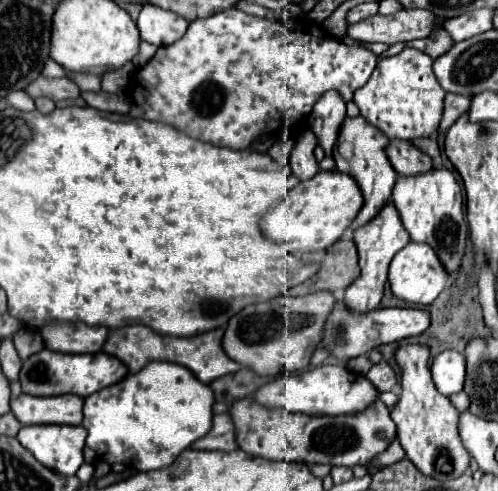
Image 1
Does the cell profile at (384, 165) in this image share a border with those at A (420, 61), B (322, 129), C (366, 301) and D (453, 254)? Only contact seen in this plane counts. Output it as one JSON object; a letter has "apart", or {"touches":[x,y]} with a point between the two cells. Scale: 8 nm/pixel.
{"A":{"touches":[375,126]},"B":{"touches":[338,136]},"C":{"touches":[372,220]},"D":{"touches":[392,187]}}

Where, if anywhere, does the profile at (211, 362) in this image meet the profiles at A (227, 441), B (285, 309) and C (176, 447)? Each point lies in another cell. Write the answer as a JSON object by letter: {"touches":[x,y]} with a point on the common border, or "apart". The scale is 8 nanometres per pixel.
{"A":"apart","B":{"touches":[227,353]},"C":{"touches":[177,364]}}

